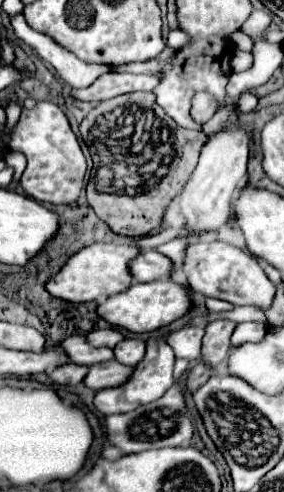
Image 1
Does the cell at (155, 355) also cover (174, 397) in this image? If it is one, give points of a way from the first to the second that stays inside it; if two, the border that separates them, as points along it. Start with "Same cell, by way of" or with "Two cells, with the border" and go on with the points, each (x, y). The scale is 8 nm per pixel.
Two cells, with the border (105, 416), (129, 413), (130, 411), (135, 411), (136, 407), (152, 403), (152, 401), (162, 397), (174, 384), (173, 370), (175, 358)

